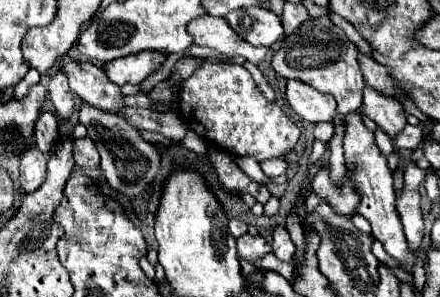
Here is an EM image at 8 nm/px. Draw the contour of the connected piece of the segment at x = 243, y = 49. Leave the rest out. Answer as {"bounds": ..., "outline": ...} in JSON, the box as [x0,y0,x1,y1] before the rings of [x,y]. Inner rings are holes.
{"bounds":[187,16,269,64],"outline":[[[199,16],[187,24],[187,32],[193,36],[195,44],[209,46],[227,58],[239,56],[247,62],[259,64],[269,52],[269,48],[263,48],[263,46],[255,48],[255,46],[243,42],[243,38],[239,38],[231,30],[231,26],[227,24],[225,18]]]}

